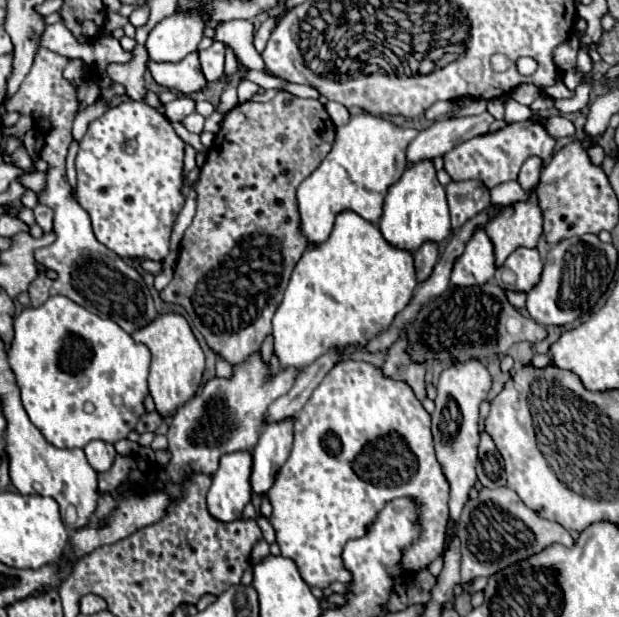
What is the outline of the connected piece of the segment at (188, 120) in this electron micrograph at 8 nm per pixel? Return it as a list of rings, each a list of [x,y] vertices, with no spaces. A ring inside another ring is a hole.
[[[191,113],[191,115],[187,115],[181,123],[183,123],[183,127],[185,127],[187,131],[199,135],[199,133],[203,131],[203,123],[205,123],[205,119],[203,119],[199,113]]]

